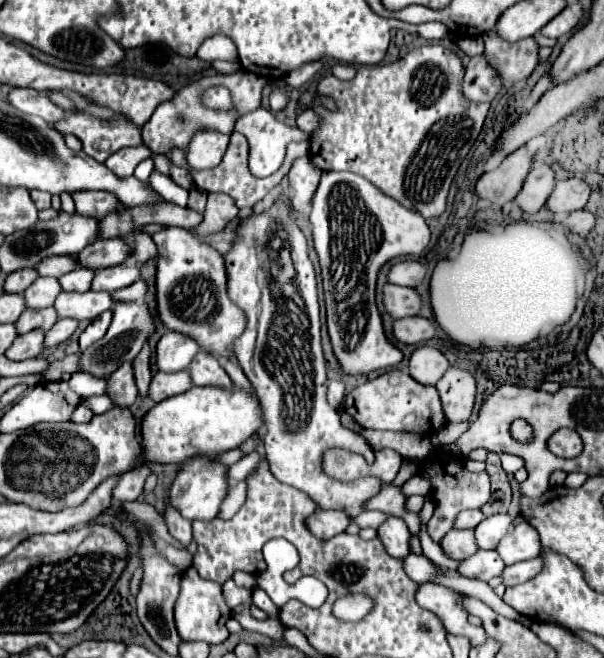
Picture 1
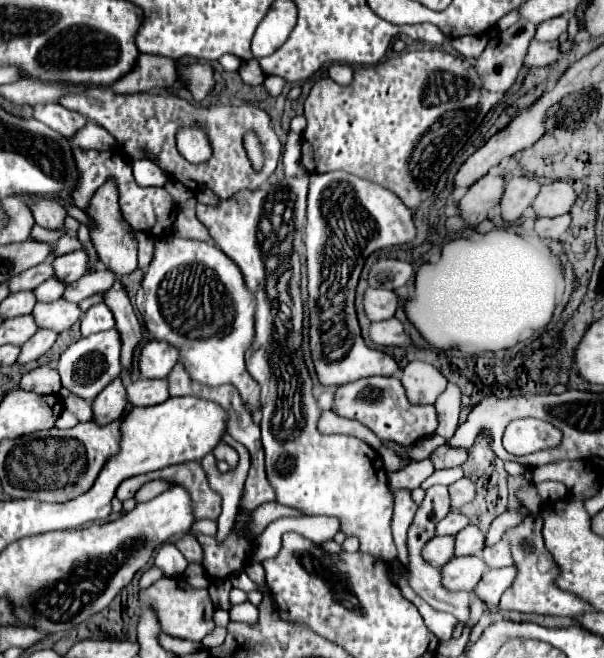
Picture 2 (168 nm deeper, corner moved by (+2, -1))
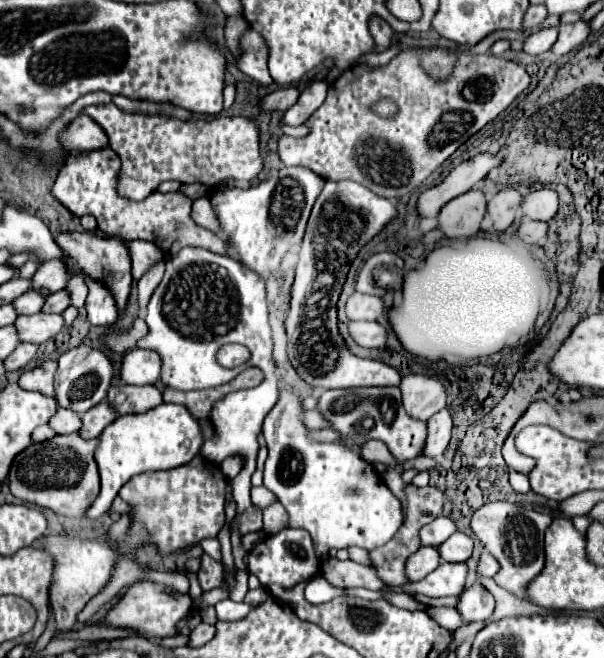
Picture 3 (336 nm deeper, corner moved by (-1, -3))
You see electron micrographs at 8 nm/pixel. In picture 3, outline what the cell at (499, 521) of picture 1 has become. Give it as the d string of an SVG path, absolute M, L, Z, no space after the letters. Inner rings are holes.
M454 532L438 546L438 552L442 562L466 562L472 554L472 538L462 532Z

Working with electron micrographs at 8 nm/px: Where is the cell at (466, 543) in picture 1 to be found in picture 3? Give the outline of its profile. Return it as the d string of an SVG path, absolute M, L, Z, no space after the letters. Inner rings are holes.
M430 546L420 548L406 562L406 580L418 582L424 576L428 576L432 570L436 570L438 564L440 564L440 556L438 556L436 548L430 548Z

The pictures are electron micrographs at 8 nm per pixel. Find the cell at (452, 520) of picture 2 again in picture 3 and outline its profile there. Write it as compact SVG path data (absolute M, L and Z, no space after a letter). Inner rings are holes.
M438 516L428 526L422 526L422 530L418 534L420 546L440 546L440 542L444 542L452 532L456 532L454 522L446 516Z

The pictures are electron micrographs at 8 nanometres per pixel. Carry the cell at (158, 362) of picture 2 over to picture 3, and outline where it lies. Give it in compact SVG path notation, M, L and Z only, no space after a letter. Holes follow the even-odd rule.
M134 348L122 358L120 378L122 382L134 386L154 384L160 378L160 356L150 350Z

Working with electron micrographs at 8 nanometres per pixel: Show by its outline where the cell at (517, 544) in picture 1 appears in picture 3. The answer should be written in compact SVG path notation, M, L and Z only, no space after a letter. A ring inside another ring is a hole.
M482 552L480 560L478 560L478 566L476 566L476 578L484 578L484 576L494 576L498 572L498 562L490 558L488 552Z

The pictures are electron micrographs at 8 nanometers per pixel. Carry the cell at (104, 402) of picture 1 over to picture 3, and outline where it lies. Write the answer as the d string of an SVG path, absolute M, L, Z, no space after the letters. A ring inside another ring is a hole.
M58 408L56 414L48 420L48 426L56 434L72 434L72 432L78 432L80 430L80 414L72 412L72 410Z

